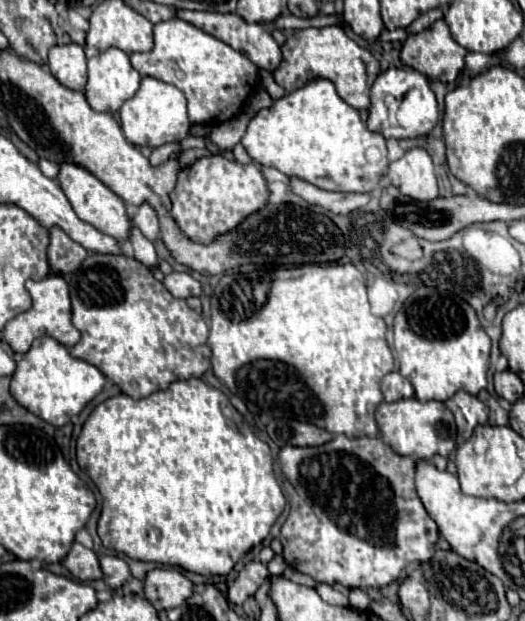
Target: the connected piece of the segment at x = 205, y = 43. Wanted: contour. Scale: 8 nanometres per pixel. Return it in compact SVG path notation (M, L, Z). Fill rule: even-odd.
M176 17L156 23L154 47L148 53L132 53L130 63L142 77L154 77L184 91L192 123L208 125L232 119L258 83L258 67L244 53Z

